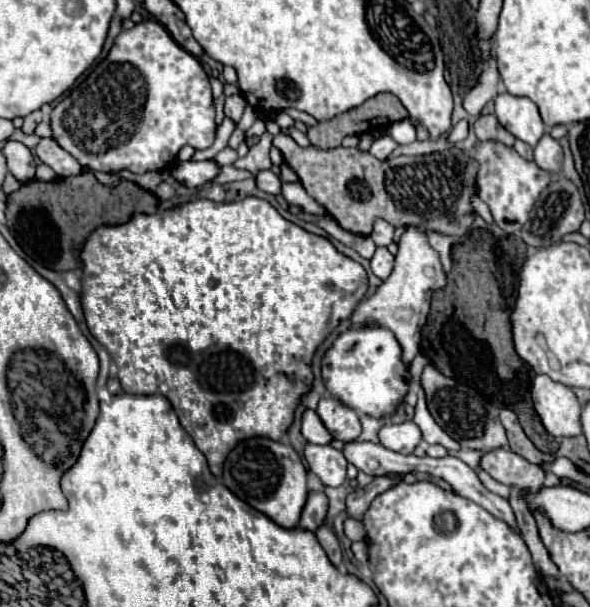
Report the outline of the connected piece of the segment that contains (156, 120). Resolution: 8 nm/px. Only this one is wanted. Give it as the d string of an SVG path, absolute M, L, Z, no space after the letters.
M146 20L116 36L110 54L86 76L84 82L72 88L54 106L50 128L58 146L72 154L82 166L98 172L130 170L134 174L144 174L148 170L170 168L182 146L192 146L196 150L210 148L216 134L214 116L212 88L200 60L180 48L162 24Z

